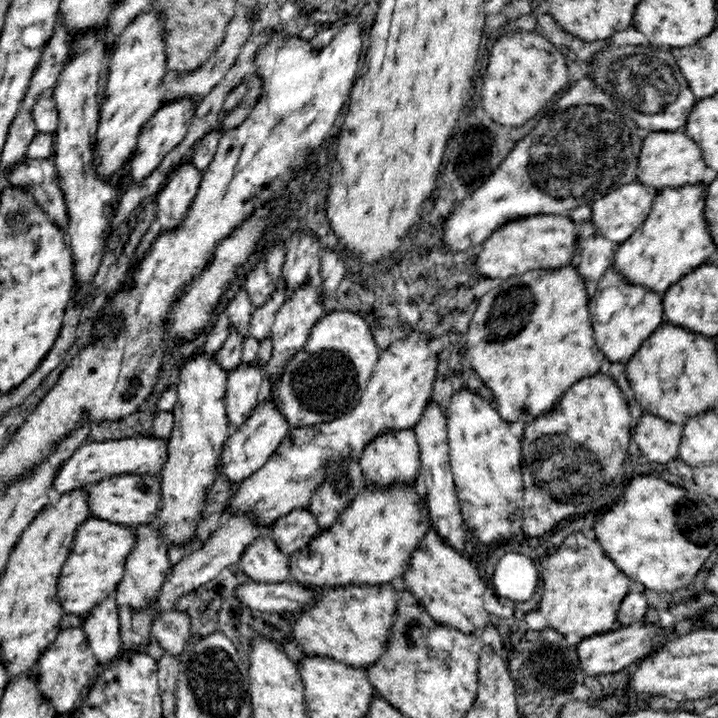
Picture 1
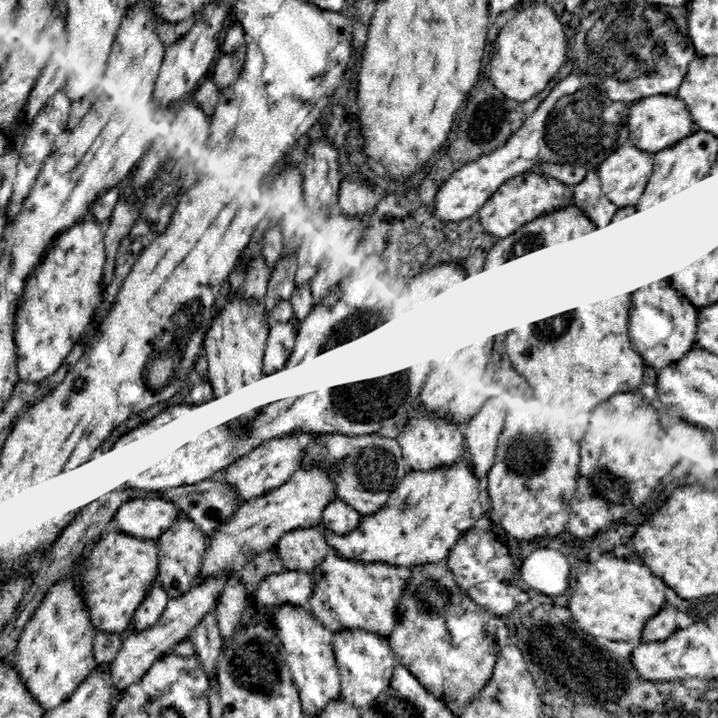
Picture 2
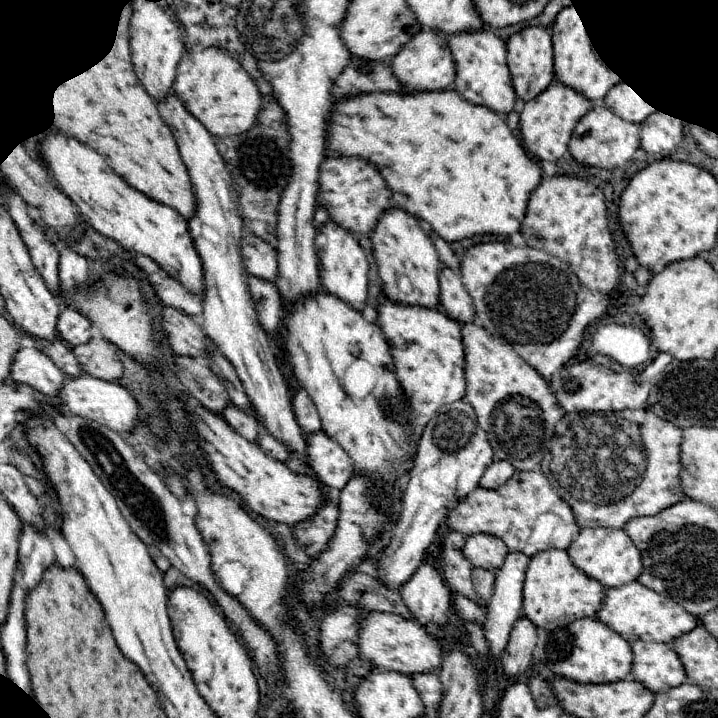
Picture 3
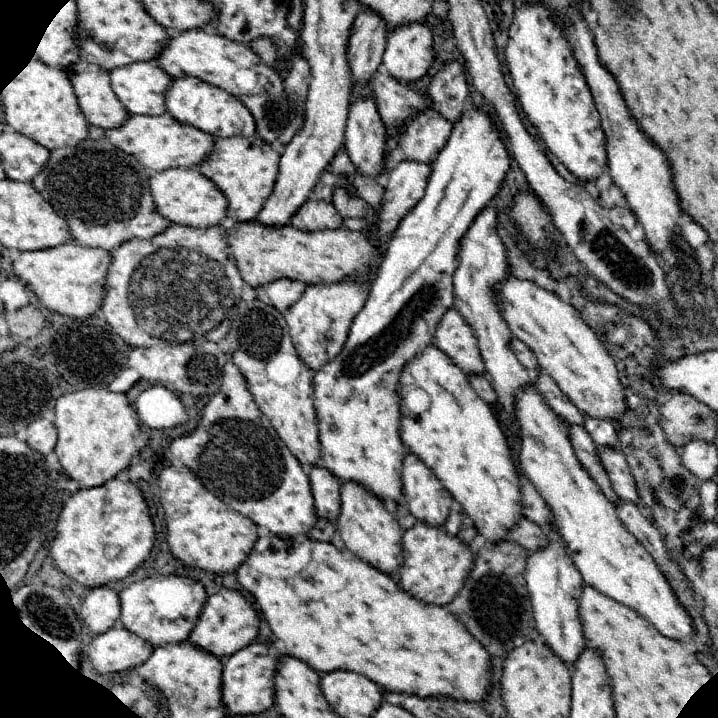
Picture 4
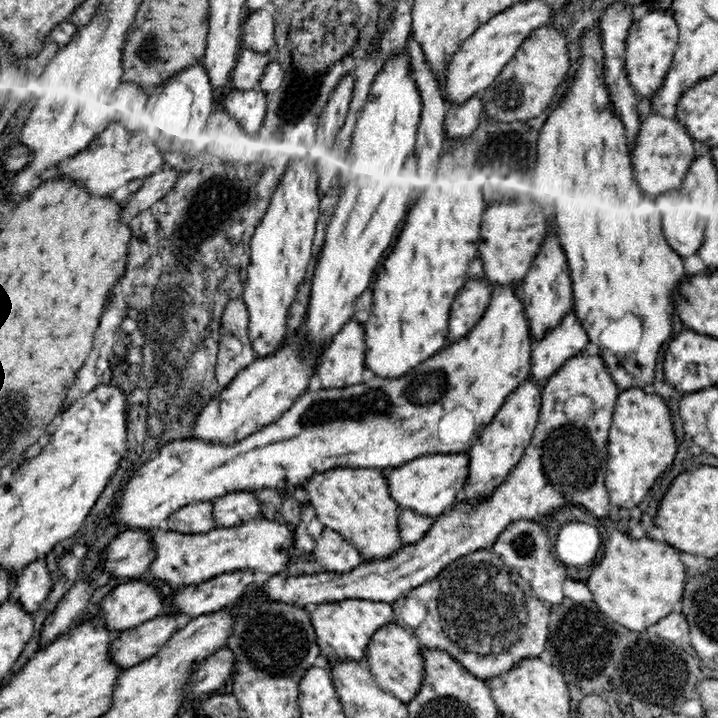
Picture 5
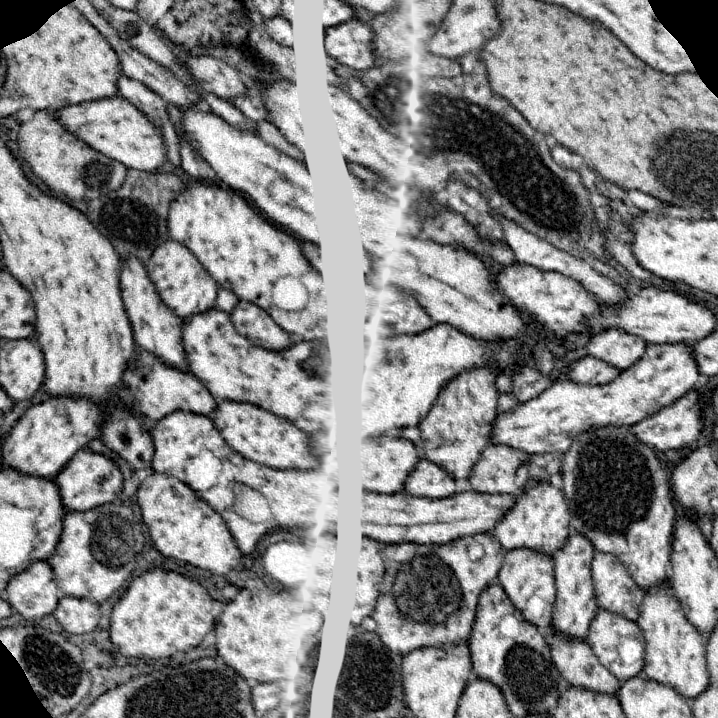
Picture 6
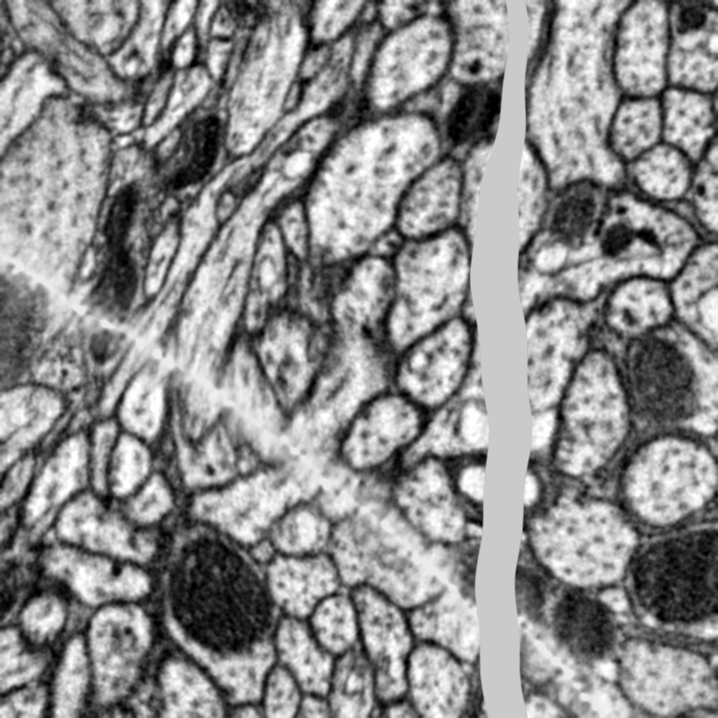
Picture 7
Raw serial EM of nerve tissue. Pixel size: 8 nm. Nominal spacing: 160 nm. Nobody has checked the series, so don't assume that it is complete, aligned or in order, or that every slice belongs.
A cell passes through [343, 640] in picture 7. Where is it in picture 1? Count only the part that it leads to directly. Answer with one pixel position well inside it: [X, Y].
[338, 693]

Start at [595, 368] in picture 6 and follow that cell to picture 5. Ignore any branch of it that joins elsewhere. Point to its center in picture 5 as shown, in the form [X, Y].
[234, 510]

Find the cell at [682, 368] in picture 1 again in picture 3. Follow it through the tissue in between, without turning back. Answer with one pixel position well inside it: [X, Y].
[547, 124]

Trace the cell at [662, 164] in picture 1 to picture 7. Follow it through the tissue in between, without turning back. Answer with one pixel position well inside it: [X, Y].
[636, 129]

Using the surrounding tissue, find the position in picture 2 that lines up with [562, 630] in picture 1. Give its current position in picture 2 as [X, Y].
[596, 639]

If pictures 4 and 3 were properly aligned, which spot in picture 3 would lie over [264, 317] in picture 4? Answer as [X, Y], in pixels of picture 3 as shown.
[512, 439]

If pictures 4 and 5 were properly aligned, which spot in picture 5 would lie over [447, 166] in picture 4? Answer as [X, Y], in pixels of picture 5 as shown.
[212, 490]

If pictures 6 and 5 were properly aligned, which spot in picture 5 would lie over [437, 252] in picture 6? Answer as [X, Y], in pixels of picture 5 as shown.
[284, 328]

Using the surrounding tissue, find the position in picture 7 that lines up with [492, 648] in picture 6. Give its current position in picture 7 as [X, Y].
[402, 648]

